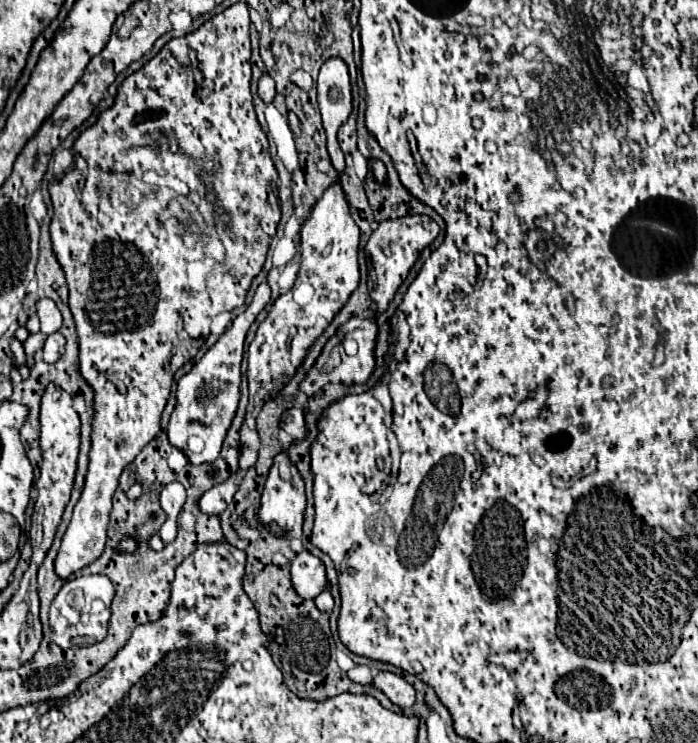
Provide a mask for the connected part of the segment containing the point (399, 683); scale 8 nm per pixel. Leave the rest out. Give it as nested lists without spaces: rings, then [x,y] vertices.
[[[379,671],[375,677],[373,677],[373,685],[377,689],[381,689],[395,705],[399,707],[413,707],[415,703],[415,689],[413,685],[409,685],[403,677],[399,675],[393,675],[389,671]]]

